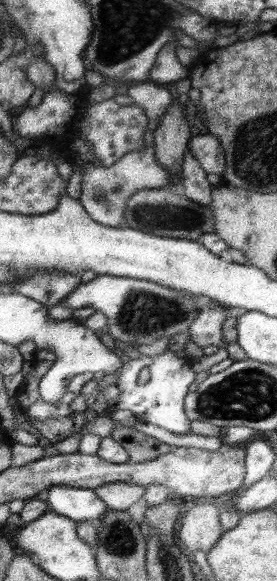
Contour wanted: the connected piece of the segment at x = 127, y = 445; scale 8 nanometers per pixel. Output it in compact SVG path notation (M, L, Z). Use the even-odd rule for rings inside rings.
M113 428L110 437L126 449L129 461L133 464L156 459L159 455L173 449L170 445L144 434L136 428Z

